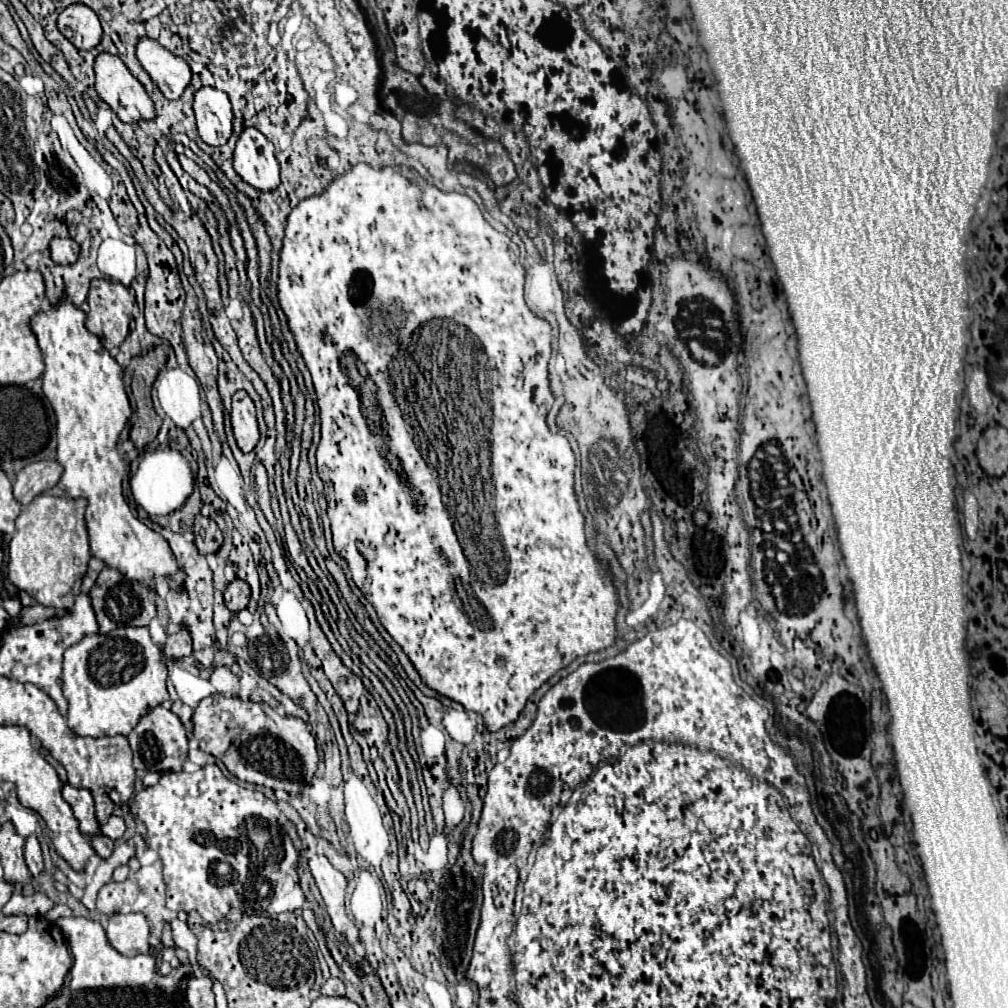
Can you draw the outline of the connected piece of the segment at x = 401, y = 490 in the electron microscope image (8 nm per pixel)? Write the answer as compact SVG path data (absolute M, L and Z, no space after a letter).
M357 164L353 166L347 174L335 178L327 190L319 196L311 196L307 200L303 200L287 218L287 228L285 228L285 240L283 240L283 248L281 248L281 262L279 262L279 302L283 312L287 314L289 320L289 328L295 334L299 352L303 354L307 368L313 376L313 384L319 396L319 408L321 408L321 442L317 448L317 468L319 468L319 476L325 482L325 498L327 498L327 516L331 520L331 530L333 530L333 544L335 550L349 562L351 574L355 584L363 590L365 598L373 604L373 608L377 610L377 616L381 620L381 624L387 628L387 632L401 644L401 648L405 650L405 654L411 658L411 662L415 664L415 668L419 670L423 682L427 686L431 686L433 690L437 690L439 694L461 702L467 710L473 710L477 714L483 716L487 730L495 732L511 722L515 722L525 706L525 702L529 700L529 696L541 686L545 684L551 676L555 676L561 668L569 666L577 656L585 656L589 652L597 652L597 650L605 650L613 644L613 636L615 636L615 614L617 614L617 590L613 586L613 576L609 570L603 570L601 564L595 560L595 556L591 554L591 550L587 548L587 540L585 540L585 524L583 524L583 516L577 508L577 500L573 494L573 470L575 470L575 456L571 452L569 440L565 436L559 434L551 434L547 428L547 412L553 404L553 396L549 390L549 378L547 378L547 362L551 356L551 326L549 322L537 318L525 304L523 300L523 278L525 278L525 270L519 264L519 248L515 242L511 242L509 236L499 234L491 224L485 222L481 210L477 208L477 204L465 196L465 194L457 194L457 192L441 192L435 186L429 186L415 170L411 168L399 168L399 166L391 166L391 168L381 168L375 170L367 164Z

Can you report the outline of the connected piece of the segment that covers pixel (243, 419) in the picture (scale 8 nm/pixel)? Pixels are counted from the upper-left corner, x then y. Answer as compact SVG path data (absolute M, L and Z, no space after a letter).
M237 390L233 394L231 424L233 424L237 446L243 452L251 452L259 442L259 428L257 428L257 418L255 418L255 404L245 390Z

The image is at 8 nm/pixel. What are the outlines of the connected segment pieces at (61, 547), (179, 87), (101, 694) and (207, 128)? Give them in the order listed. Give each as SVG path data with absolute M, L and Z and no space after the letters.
M39 494L21 510L15 522L15 534L9 544L9 580L43 606L69 610L79 594L91 558L85 506L85 498L71 500Z
M139 38L135 46L135 56L143 64L145 72L157 84L165 98L177 100L191 82L191 68L183 58L173 56L153 38Z
M127 628L125 632L111 634L111 636L85 636L79 644L73 644L65 650L63 662L63 696L69 702L67 710L67 724L77 736L127 736L137 718L145 714L149 706L157 706L169 698L167 694L167 668L163 664L161 650L151 642L147 628Z
M201 86L193 94L193 110L203 142L211 146L223 146L231 136L233 122L229 96L217 88Z

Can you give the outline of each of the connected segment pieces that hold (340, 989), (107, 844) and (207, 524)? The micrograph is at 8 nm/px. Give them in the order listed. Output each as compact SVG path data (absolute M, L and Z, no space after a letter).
M331 976L331 978L321 986L321 994L325 994L325 996L345 996L343 980Z
M95 834L91 836L91 846L95 848L95 852L101 856L101 858L109 858L111 852L113 852L113 840L103 836L103 834Z
M201 514L195 518L195 544L201 554L213 554L223 544L223 534L211 518L203 518Z

